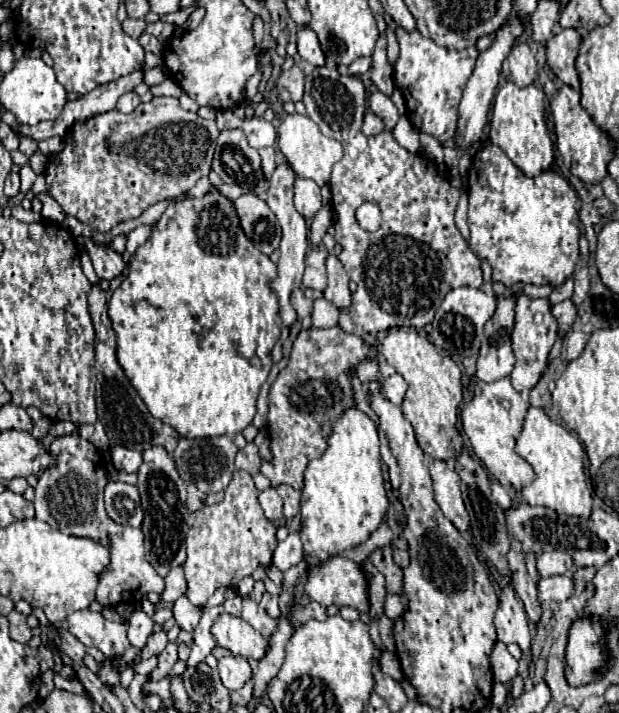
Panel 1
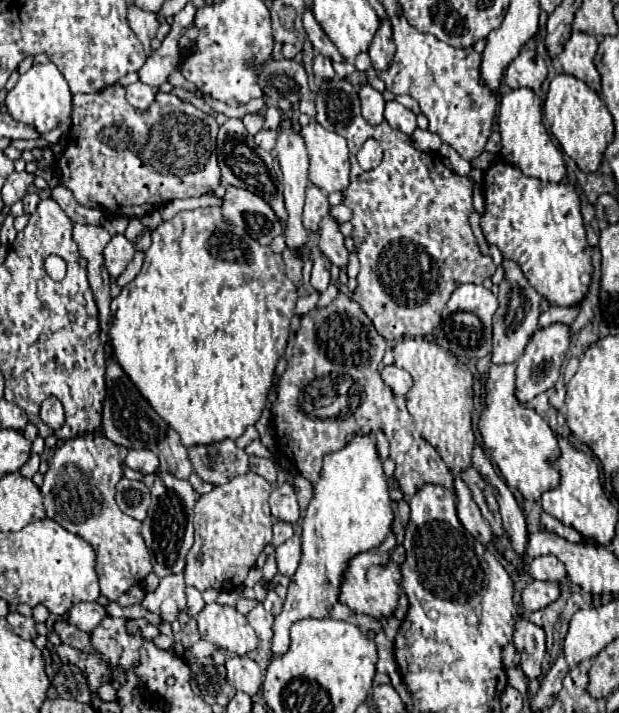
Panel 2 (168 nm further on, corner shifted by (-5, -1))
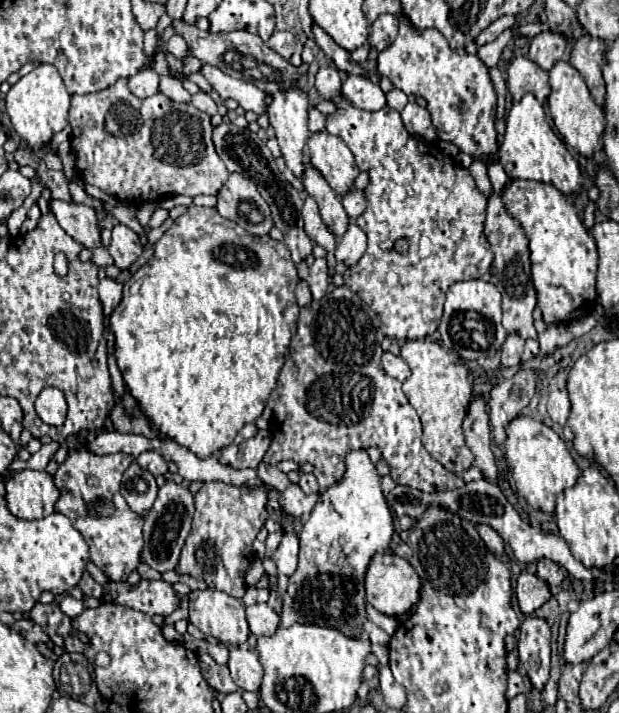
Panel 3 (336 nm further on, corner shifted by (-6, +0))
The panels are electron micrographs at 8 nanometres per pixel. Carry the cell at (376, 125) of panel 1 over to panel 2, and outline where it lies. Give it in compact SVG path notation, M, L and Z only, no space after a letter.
M361 84L357 88L357 92L359 92L359 100L361 100L363 118L369 124L381 124L383 110L385 110L385 100L383 100L381 92L377 92L375 88L371 88L369 84Z

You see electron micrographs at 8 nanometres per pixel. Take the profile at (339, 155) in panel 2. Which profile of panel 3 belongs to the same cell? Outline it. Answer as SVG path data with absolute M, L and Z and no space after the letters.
M328 131L312 133L306 153L310 157L310 165L320 171L334 193L346 195L352 189L360 171L354 163L352 151L342 139L330 135Z

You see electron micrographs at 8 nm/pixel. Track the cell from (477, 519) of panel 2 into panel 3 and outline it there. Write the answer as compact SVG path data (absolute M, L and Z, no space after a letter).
M476 525L476 531L480 533L480 537L482 537L482 541L486 543L486 547L492 551L492 553L496 553L496 555L500 555L502 551L504 551L504 541L502 541L502 537L492 529L492 527L486 527L486 525Z

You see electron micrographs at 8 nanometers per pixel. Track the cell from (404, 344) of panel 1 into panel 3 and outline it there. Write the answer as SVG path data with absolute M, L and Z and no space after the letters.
M406 341L402 345L400 357L408 363L412 375L404 381L404 393L420 415L422 424L422 443L428 453L440 461L448 471L458 477L472 465L474 455L466 447L462 419L466 417L466 407L470 407L473 390L470 371L464 361L434 341Z

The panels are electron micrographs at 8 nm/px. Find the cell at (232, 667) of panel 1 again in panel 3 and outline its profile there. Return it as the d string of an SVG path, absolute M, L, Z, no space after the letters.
M232 647L230 649L230 661L228 661L230 673L234 683L244 691L258 691L262 685L262 665L258 661L258 655L250 649Z

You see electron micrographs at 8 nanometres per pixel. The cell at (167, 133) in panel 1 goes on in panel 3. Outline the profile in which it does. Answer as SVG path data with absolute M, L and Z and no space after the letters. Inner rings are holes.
M118 79L112 87L98 93L74 95L70 105L70 127L70 145L76 157L76 171L80 179L130 205L140 205L144 201L156 203L172 193L190 197L200 193L216 195L228 179L226 165L214 151L212 123L208 113L198 111L188 103L174 103L164 93L138 99L130 93L126 79ZM108 115L112 115L112 129L106 121Z

